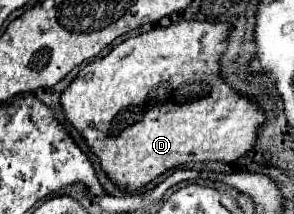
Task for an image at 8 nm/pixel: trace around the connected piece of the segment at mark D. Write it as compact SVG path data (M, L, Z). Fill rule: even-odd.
M180 21L166 29L140 33L118 43L106 57L84 65L62 93L60 107L66 121L82 135L118 189L138 191L158 175L190 161L234 163L252 149L264 115L256 103L232 91L220 77L218 59L226 49L228 29L222 23Z

